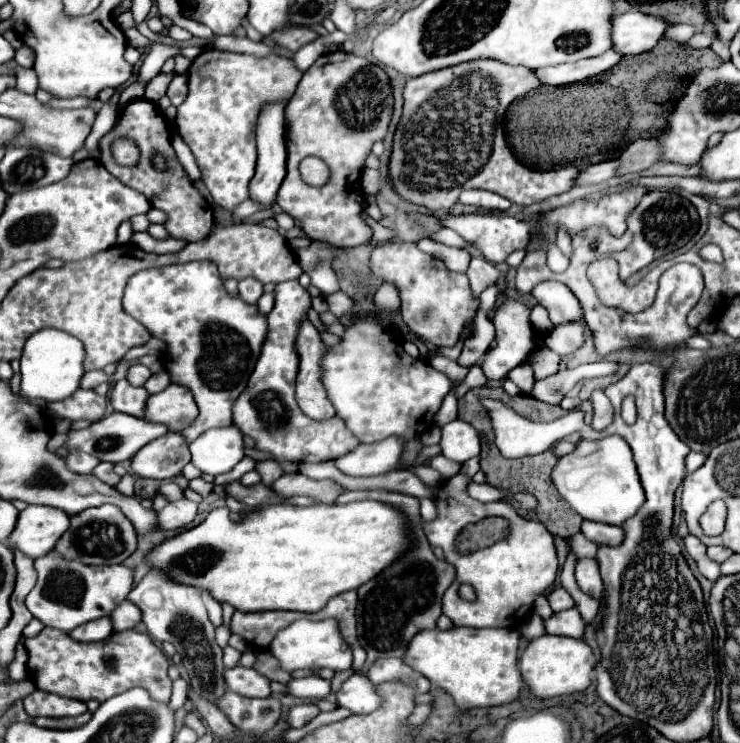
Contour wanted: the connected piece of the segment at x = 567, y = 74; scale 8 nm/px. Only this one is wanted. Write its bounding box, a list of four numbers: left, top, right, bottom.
[536,49,624,85]

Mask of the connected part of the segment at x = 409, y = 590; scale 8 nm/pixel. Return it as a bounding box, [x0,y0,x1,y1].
[338,489,456,675]

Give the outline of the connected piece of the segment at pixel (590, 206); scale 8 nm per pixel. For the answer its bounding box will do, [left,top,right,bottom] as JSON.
[546,187,646,235]

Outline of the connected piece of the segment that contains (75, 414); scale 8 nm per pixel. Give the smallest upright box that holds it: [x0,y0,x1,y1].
[48,389,106,423]

